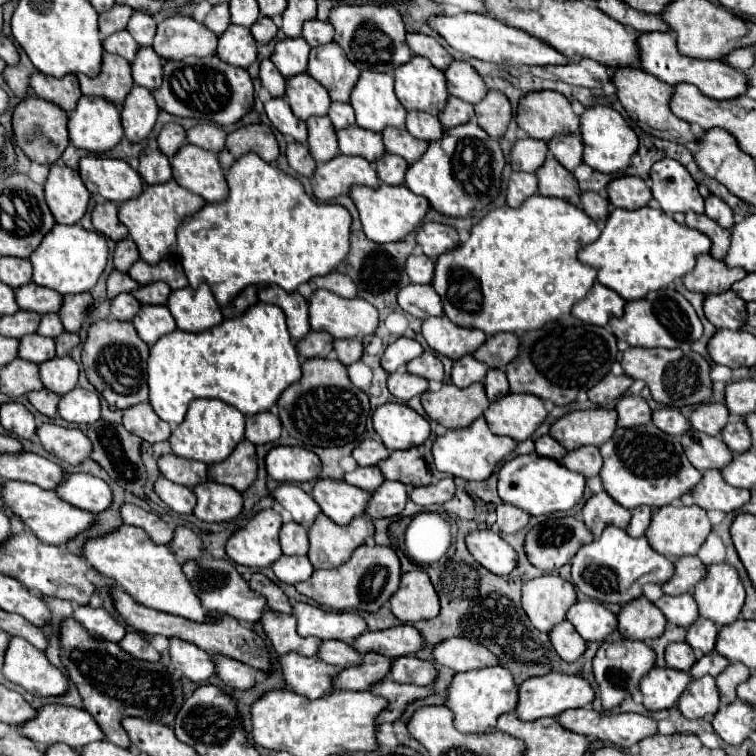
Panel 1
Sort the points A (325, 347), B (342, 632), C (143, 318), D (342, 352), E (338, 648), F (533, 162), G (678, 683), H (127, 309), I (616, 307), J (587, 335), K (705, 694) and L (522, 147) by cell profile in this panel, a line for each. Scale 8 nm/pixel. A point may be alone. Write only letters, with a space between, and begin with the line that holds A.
A
B
C
D
E
F L
G
H
I
J
K

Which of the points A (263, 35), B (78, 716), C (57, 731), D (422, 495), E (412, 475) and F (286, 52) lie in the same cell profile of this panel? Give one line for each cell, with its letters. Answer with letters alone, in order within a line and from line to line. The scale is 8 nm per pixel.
A
B C
D
E
F

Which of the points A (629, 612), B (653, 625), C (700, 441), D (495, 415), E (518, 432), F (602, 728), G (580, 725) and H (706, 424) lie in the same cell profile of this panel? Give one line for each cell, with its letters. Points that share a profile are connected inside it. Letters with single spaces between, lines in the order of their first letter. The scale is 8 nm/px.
A B
C
D E
F G
H

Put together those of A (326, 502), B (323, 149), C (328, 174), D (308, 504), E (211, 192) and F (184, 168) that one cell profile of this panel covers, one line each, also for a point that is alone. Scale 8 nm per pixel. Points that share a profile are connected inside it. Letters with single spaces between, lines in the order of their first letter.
A
B
C
D
E F

